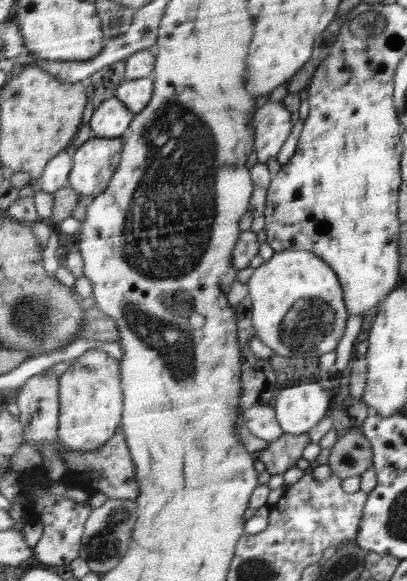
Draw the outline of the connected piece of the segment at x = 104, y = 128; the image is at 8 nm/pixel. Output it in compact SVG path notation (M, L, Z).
M115 96L104 100L94 109L89 121L93 136L98 138L116 138L124 133L135 113L128 105Z

